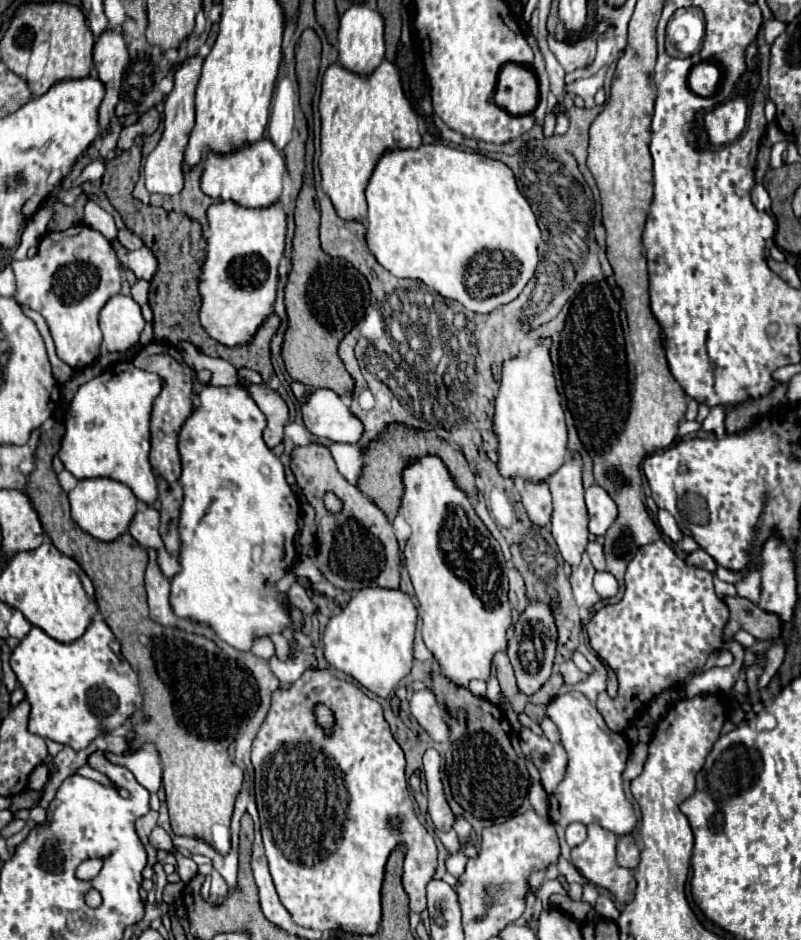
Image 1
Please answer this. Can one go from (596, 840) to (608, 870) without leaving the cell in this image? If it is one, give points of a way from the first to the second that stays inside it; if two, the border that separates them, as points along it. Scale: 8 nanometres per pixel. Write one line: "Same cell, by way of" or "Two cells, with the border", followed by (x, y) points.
Same cell, by way of (598, 855)

